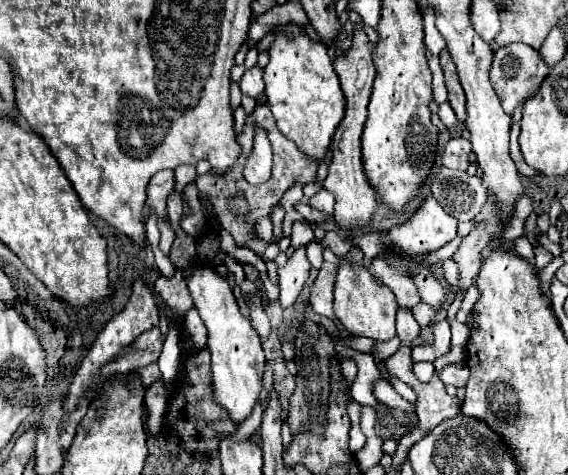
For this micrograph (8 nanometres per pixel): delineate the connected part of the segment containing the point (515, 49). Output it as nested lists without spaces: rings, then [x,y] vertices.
[[[511,44],[511,46],[495,50],[495,58],[493,58],[493,66],[491,66],[491,84],[501,100],[503,110],[507,114],[513,114],[515,106],[525,96],[533,96],[537,92],[537,88],[541,86],[543,78],[549,72],[551,72],[551,68],[547,68],[547,64],[541,60],[539,52],[535,52],[533,48],[529,48],[525,44]]]

